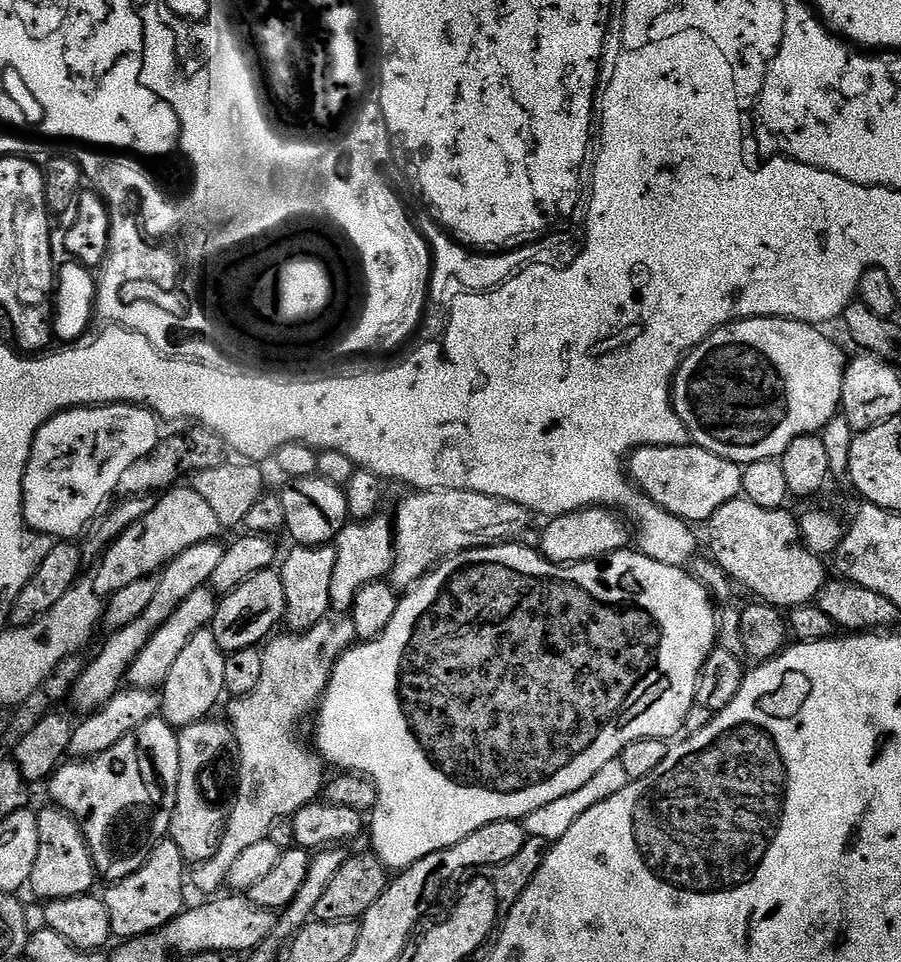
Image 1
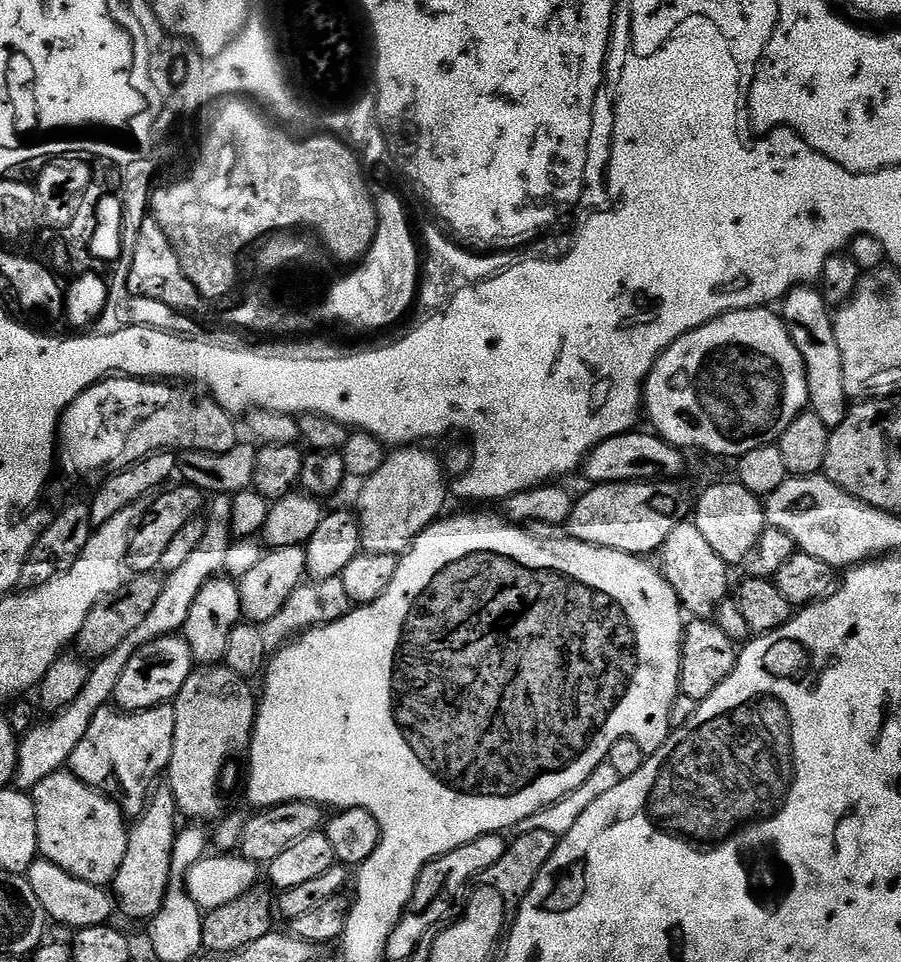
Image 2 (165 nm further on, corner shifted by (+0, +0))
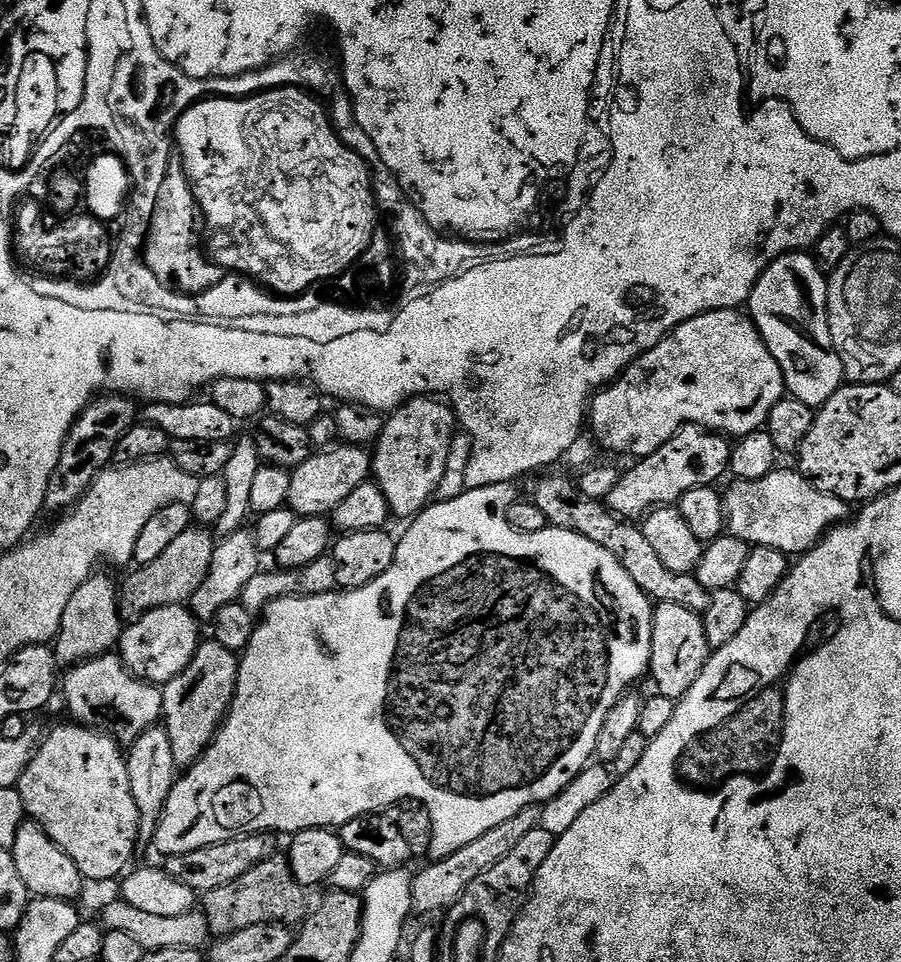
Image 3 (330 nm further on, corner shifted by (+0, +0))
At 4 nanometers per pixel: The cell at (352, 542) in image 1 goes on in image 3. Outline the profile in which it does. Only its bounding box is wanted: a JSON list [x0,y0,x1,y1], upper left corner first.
[373,396,458,518]

